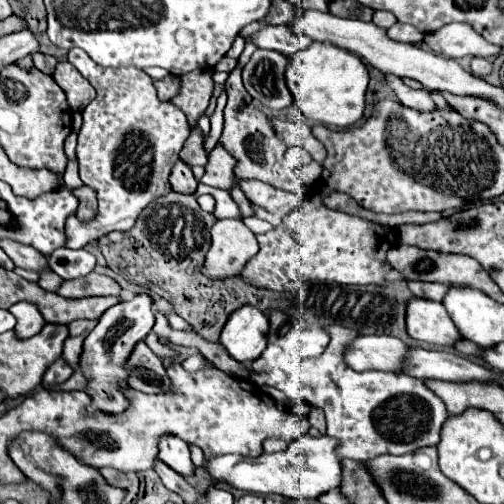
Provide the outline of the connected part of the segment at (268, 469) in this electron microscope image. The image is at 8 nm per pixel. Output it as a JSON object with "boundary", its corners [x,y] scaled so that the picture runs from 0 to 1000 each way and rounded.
{"boundary":[[[599,863],[571,883],[571,891],[552,899],[520,899],[516,907],[480,903],[421,903],[405,915],[405,935],[437,958],[464,970],[520,982],[560,982],[575,990],[627,990],[635,978],[667,970],[675,958],[675,907],[663,903],[663,871],[651,863],[619,867]]]}

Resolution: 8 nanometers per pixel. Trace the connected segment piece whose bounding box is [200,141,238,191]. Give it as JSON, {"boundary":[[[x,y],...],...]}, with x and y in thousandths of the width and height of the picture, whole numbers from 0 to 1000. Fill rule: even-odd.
{"boundary":[[[433,280],[429,292],[421,296],[417,304],[417,315],[413,315],[413,327],[409,327],[409,343],[405,351],[397,355],[405,367],[417,367],[417,371],[433,371],[433,375],[444,375],[444,379],[456,379],[460,367],[464,367],[464,331],[468,331],[468,315],[460,315],[452,304],[448,304],[448,292]]]}

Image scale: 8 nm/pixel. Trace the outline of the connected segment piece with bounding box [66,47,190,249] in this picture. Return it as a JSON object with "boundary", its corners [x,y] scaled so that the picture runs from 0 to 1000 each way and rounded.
{"boundary":[[[155,93],[135,101],[135,121],[190,177],[187,200],[163,220],[167,244],[155,264],[151,304],[159,355],[194,387],[194,427],[179,442],[159,442],[151,431],[131,438],[131,466],[139,466],[131,490],[163,494],[218,458],[262,454],[298,403],[341,383],[333,351],[377,268],[377,252],[341,200],[313,196],[306,173],[310,157],[294,145],[262,133],[206,137]]]}

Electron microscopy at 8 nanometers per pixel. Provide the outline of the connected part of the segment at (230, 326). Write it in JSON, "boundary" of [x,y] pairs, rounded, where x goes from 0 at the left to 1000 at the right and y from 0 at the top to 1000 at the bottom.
{"boundary":[[[480,605],[460,617],[444,641],[437,657],[437,681],[468,716],[496,720],[524,696],[528,661],[532,629],[500,605]]]}

